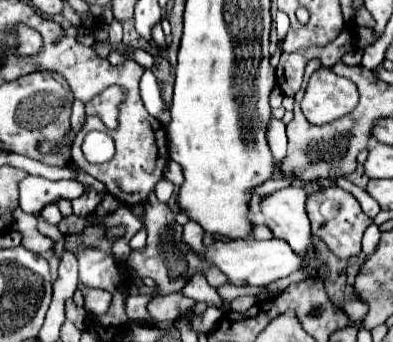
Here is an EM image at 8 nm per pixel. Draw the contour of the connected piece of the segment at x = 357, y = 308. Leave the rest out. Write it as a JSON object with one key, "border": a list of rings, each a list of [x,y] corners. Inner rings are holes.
{"border":[[[344,301],[344,311],[348,313],[348,317],[352,317],[356,323],[366,315],[366,305],[362,301]]]}

